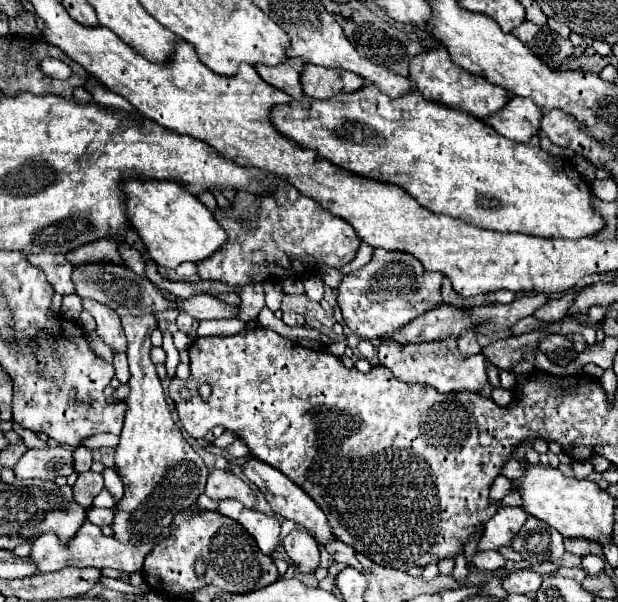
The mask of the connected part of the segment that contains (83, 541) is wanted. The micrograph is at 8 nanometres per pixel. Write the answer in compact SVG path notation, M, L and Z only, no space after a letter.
M85 519L83 525L79 527L79 533L75 533L75 537L71 541L67 541L67 545L63 545L59 541L59 537L55 537L55 533L43 533L41 537L37 537L33 551L31 551L31 559L37 563L39 571L43 571L43 573L59 571L63 567L97 567L97 569L111 567L117 571L135 573L135 571L141 571L143 559L153 549L155 543L157 541L149 541L149 539L141 541L139 545L119 543L115 537L105 537L97 525L93 525L89 519Z

